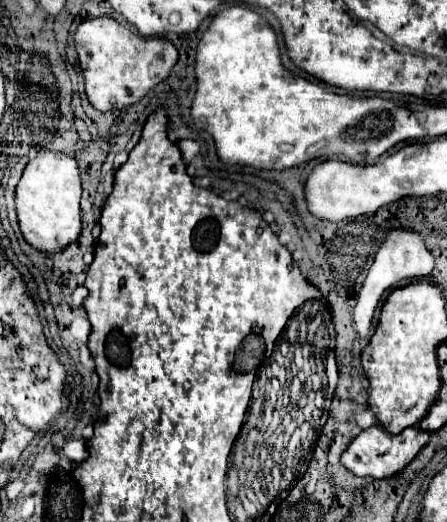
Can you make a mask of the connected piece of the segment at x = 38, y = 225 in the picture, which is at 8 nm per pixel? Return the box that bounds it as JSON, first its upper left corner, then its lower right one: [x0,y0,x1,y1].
[17,153,81,253]

